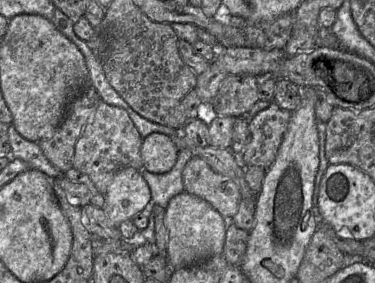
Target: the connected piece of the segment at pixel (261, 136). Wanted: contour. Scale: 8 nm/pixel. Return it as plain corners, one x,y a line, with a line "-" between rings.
275,101
248,120
251,140
241,156
244,167
258,166
268,170
274,163
287,132
292,112
281,109

